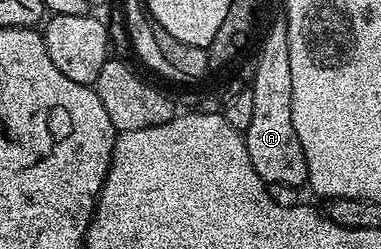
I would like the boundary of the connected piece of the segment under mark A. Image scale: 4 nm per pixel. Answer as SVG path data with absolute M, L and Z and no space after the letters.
M278 21L262 39L258 60L254 63L252 93L252 121L244 133L252 169L267 185L302 187L308 177L308 161L292 125L292 65L288 65L288 33L285 22Z

